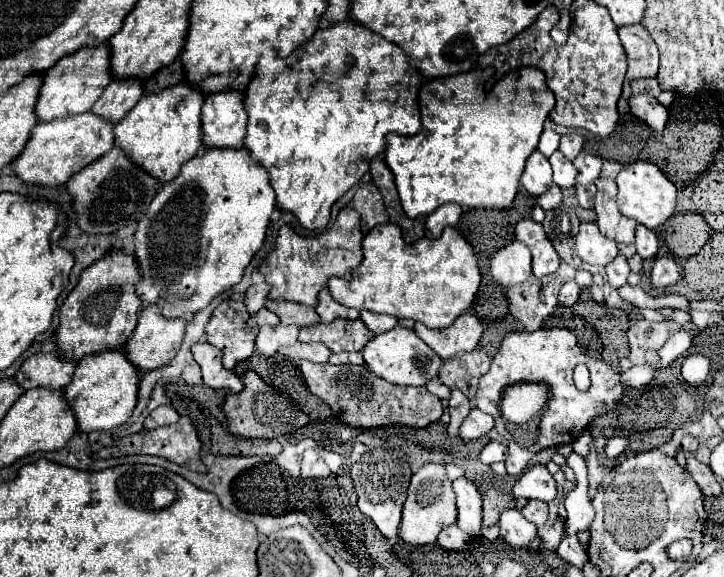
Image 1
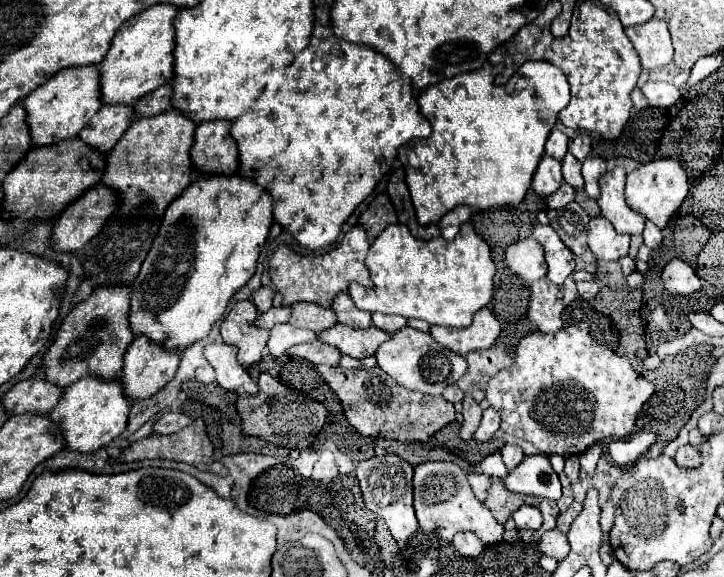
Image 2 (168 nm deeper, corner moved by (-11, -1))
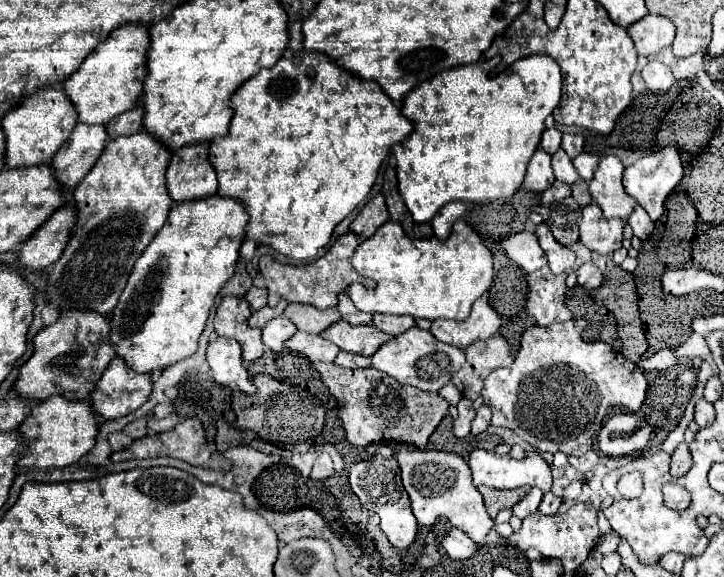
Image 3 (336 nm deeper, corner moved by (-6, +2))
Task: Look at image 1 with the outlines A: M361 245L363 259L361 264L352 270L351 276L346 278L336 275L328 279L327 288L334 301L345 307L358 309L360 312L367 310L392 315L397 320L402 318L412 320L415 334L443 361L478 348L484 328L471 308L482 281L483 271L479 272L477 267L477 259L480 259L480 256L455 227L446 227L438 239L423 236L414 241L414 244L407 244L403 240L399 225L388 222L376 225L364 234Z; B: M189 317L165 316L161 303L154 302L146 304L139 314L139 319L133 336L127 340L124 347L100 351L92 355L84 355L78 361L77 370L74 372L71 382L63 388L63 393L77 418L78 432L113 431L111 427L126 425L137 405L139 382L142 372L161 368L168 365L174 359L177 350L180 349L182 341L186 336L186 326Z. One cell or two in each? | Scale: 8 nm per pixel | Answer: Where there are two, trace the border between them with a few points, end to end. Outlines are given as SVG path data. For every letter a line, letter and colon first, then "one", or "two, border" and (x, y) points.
A: two, border (470, 311), (462, 312), (444, 328), (430, 328), (419, 320), (414, 322)
B: two, border (125, 346), (126, 356), (141, 372)

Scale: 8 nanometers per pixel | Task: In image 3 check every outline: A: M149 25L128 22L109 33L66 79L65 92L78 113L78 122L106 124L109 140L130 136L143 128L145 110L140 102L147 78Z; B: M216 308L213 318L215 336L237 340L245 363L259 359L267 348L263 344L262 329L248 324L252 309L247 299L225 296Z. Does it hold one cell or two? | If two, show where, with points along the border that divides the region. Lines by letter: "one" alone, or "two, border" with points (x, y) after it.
A: two, border (140, 103), (124, 112), (120, 112), (105, 123)
B: one

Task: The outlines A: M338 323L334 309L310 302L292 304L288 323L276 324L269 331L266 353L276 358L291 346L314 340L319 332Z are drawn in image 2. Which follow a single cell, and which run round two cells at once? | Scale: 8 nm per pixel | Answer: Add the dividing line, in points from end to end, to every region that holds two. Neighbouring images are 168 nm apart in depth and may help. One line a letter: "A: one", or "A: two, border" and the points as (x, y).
A: two, border (288, 323), (297, 327), (307, 328), (316, 335)

